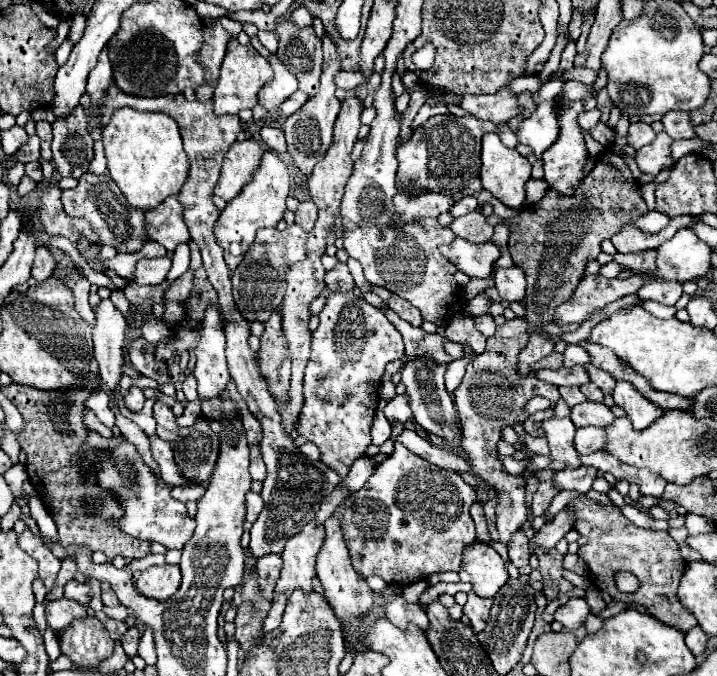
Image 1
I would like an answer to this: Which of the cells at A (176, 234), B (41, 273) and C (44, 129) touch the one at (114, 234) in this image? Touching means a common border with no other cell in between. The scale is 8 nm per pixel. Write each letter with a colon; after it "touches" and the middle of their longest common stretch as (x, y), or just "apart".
A: touches (144, 226)
B: apart
C: apart

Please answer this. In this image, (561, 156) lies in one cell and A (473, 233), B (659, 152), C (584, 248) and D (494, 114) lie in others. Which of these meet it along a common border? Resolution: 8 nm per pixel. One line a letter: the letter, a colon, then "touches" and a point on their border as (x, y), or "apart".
A: apart
B: apart
C: touches (570, 195)
D: apart

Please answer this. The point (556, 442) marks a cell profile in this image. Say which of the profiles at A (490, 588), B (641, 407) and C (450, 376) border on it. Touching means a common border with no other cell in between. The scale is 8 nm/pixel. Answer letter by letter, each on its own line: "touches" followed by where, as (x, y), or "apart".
A: apart
B: apart
C: apart

